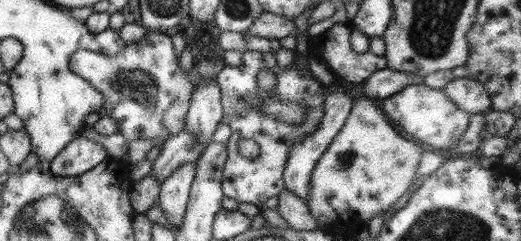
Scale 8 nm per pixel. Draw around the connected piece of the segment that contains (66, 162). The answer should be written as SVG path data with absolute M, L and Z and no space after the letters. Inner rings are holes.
M80 137L70 140L52 158L49 170L52 175L60 177L80 175L107 157L106 150L100 144Z

